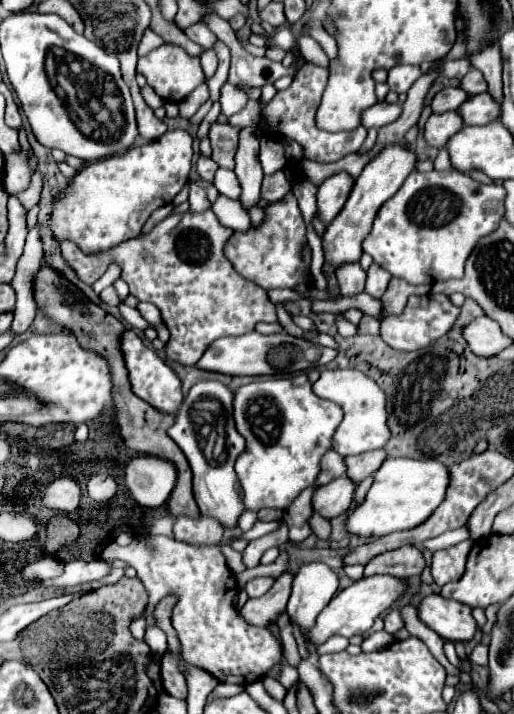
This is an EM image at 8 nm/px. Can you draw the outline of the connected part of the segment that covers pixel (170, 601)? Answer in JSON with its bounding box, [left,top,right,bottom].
[153,594,179,656]

